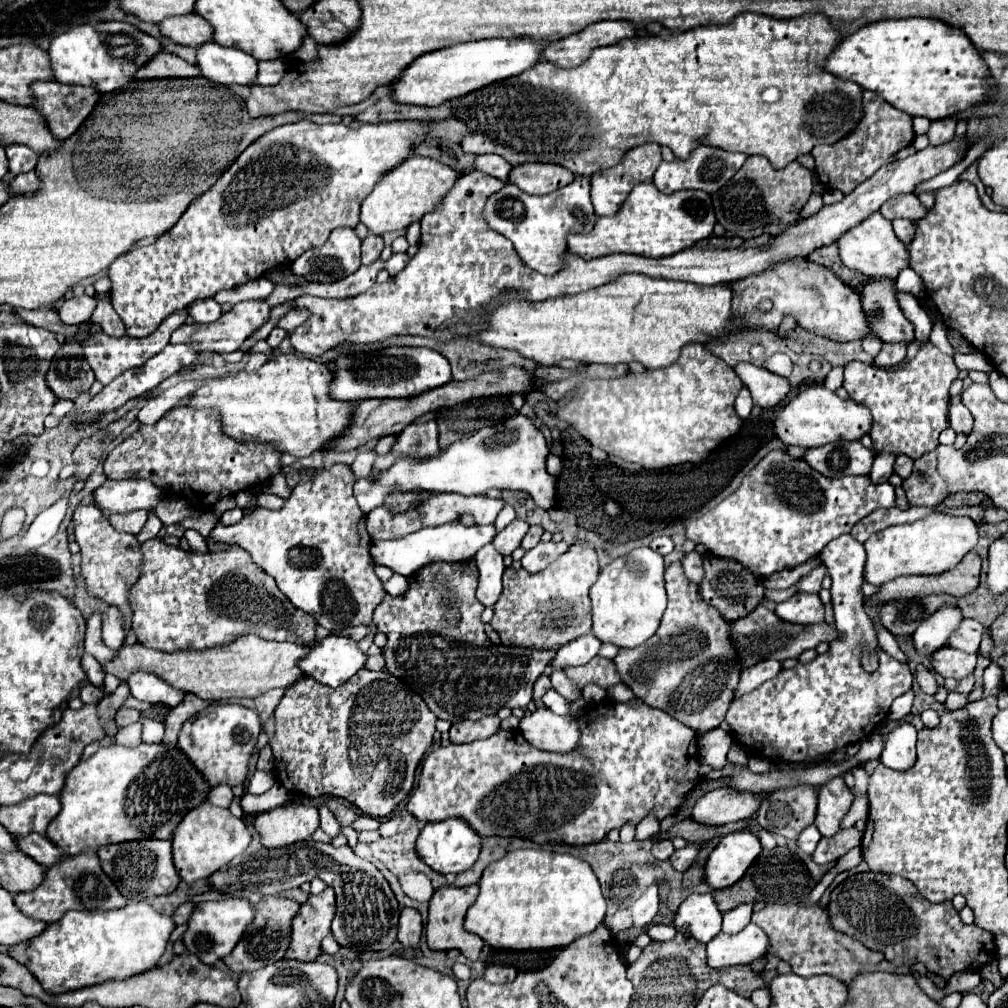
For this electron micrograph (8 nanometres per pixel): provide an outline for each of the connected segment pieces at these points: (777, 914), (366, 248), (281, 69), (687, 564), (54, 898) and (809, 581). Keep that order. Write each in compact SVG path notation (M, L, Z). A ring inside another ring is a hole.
M767 904L761 912L753 914L753 924L763 928L769 938L769 952L779 960L785 960L791 970L799 976L815 976L815 974L831 974L841 982L849 984L857 974L865 970L869 964L877 964L883 960L881 952L873 952L865 948L859 940L837 932L831 926L829 914L825 908L815 904Z
M367 236L365 240L363 240L363 256L361 256L361 262L367 266L367 264L373 264L377 258L379 258L379 254L381 254L381 250L383 250L383 238L381 236Z
M267 60L259 62L259 74L257 74L257 84L261 86L273 86L279 84L283 74L287 72L287 64L283 60Z
M693 550L693 552L683 556L681 564L685 568L687 578L695 584L701 584L701 580L703 580L703 558L701 558L701 554L697 550Z
M83 852L73 858L65 858L59 864L51 866L45 874L43 884L35 892L25 892L15 896L15 904L27 916L43 920L47 924L57 922L67 910L117 910L123 908L129 900L119 894L111 878L103 874L99 858L95 852Z
M823 564L817 566L817 568L813 568L807 576L803 576L797 582L799 592L819 592L821 590L821 582L823 582L825 576L827 576L827 568L823 568Z

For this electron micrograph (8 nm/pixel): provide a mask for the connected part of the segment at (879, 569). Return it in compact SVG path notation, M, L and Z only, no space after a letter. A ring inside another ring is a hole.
M929 514L913 524L889 526L873 534L865 542L867 564L865 580L883 586L885 582L907 574L941 574L955 568L967 552L979 542L979 528L971 518L955 518L947 514Z

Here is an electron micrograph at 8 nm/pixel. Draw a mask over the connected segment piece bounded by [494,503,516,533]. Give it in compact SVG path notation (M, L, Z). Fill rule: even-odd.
M505 503L503 510L501 510L501 512L498 514L496 521L494 523L496 532L498 533L501 530L503 530L515 518L516 518L516 513L514 508L510 504Z

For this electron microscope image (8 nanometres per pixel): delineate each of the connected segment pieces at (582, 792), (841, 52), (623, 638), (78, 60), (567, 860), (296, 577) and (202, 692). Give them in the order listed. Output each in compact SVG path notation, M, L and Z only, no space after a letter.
M635 698L631 702L609 702L609 710L607 710L607 702L589 704L589 706L585 706L585 712L577 720L577 724L579 724L579 730L581 730L579 748L573 748L567 754L535 750L529 742L525 742L525 738L519 734L519 730L499 730L491 738L485 738L485 740L475 740L475 742L469 742L469 744L449 744L447 748L433 750L421 764L421 774L419 774L417 786L415 786L411 798L409 798L407 806L405 806L407 812L413 814L417 820L423 820L423 822L441 822L441 820L447 820L447 818L461 818L461 820L467 820L467 824L479 836L507 836L507 838L515 836L515 838L533 840L537 844L565 842L565 844L581 846L581 844L591 844L591 842L603 840L609 830L621 828L627 822L629 824L639 824L639 820L643 820L643 816L647 816L647 814L653 814L659 822L665 820L671 814L677 814L683 808L689 792L706 777L699 772L701 760L698 754L696 731L687 728L685 724L679 724L679 720L671 718L669 714L665 714L661 710L649 708L639 698Z
M935 18L881 20L875 24L863 26L855 34L843 38L837 50L829 56L825 68L837 78L857 82L861 88L883 96L891 106L911 116L925 116L929 120L955 116L995 96L995 90L993 90L995 82L991 80L989 68L985 60L981 58L979 50L971 44L971 40L961 30L955 30L955 26L949 26L943 20L935 20Z
M647 546L635 548L627 556L607 564L599 580L591 586L591 632L601 642L611 642L619 648L635 648L649 640L657 632L667 606L663 570L663 556Z
M99 22L99 30L91 24L81 24L59 34L51 42L49 56L57 82L91 86L105 94L125 88L135 78L135 72L151 62L161 50L163 44L159 38L137 30L129 22Z
M527 848L527 850L511 850L507 852L501 860L497 862L491 862L485 870L483 870L483 876L479 880L479 896L477 896L477 902L467 910L465 914L465 930L471 932L471 934L477 934L479 938L483 938L491 948L497 948L497 950L551 950L551 948L561 948L561 946L567 946L571 944L577 936L585 936L585 934L591 934L605 918L605 898L601 894L601 887L597 882L597 876L593 874L591 866L585 862L585 860L579 860L571 854L555 854L555 852L545 852L545 850L535 850L535 848Z
M337 464L329 470L319 470L313 478L303 478L295 488L291 498L283 504L281 510L269 510L253 502L251 492L237 494L237 504L241 508L249 508L245 516L231 526L217 524L205 542L221 542L221 544L237 544L253 556L253 562L275 578L279 590L291 600L291 604L315 618L315 622L329 632L341 632L349 626L369 626L373 618L373 610L385 596L381 580L375 576L375 562L369 554L371 536L365 528L365 514L359 510L357 500L353 496L353 472L345 464Z
M255 634L233 640L227 646L215 646L207 650L175 650L161 652L147 648L147 674L155 674L169 686L195 694L203 700L227 700L227 698L255 698L271 688L289 688L303 674L297 662L307 654L307 646L291 642L269 642Z

